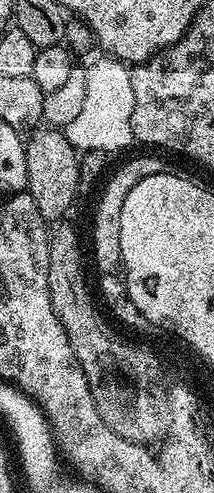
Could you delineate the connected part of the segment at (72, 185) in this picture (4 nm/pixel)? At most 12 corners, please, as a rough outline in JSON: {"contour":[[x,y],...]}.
{"contour":[[54,128],[25,143],[27,194],[47,222],[79,194],[79,156]]}

